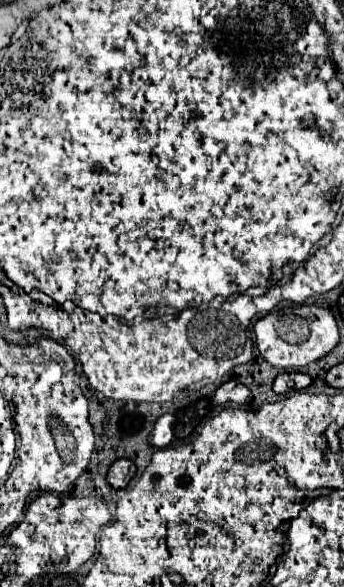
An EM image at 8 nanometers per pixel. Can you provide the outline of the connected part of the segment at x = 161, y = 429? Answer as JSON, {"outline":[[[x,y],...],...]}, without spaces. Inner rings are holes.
{"outline":[[[164,414],[162,418],[158,418],[158,422],[148,438],[148,444],[154,448],[166,448],[172,440],[172,424],[174,424],[174,416],[170,416],[170,414]]]}

